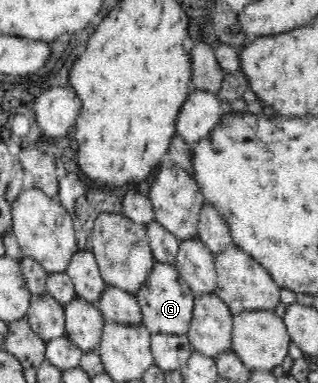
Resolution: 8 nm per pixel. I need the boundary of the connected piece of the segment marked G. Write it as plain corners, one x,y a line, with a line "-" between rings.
157,262
137,290
136,299
142,310
142,324
153,334
186,335
192,323
195,296
189,285
180,277
174,264

